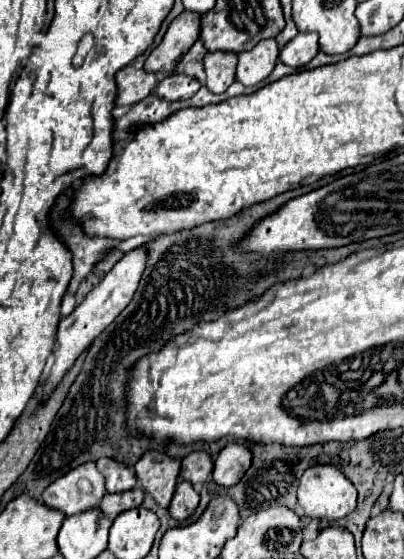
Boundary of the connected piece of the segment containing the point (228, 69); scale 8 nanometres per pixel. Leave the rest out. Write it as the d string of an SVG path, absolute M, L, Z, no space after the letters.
M208 52L204 56L206 86L214 94L222 94L236 74L236 54L232 52Z

